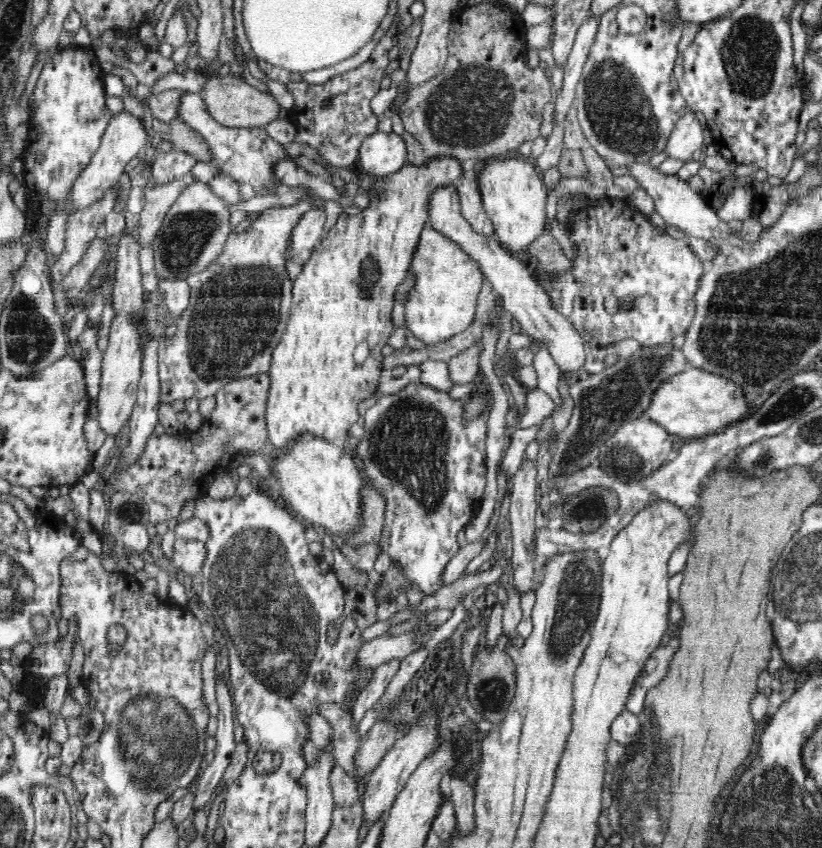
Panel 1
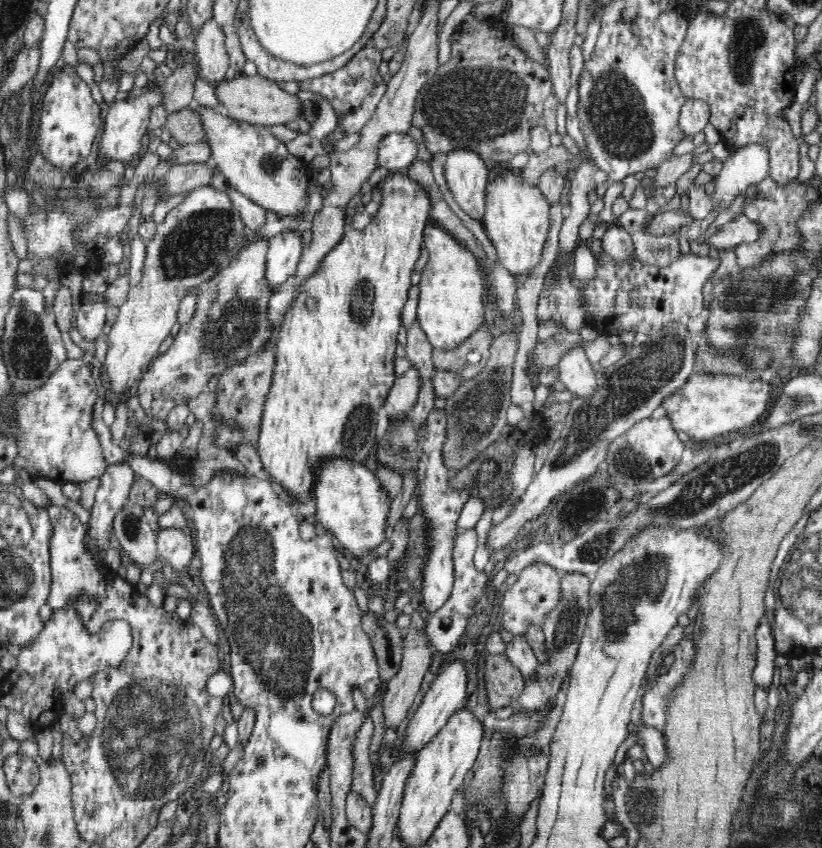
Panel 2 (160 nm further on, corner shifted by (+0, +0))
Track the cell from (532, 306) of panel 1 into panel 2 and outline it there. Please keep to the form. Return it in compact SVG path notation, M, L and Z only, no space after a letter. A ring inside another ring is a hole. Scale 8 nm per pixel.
M574 345L564 351L559 361L559 380L564 382L573 395L590 400L598 388L598 374L594 373L582 345Z

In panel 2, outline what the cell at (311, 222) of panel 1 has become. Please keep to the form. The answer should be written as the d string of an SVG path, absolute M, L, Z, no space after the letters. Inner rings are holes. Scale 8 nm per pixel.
M284 229L270 238L267 248L265 279L276 294L278 286L294 276L302 256L300 234L297 230Z

